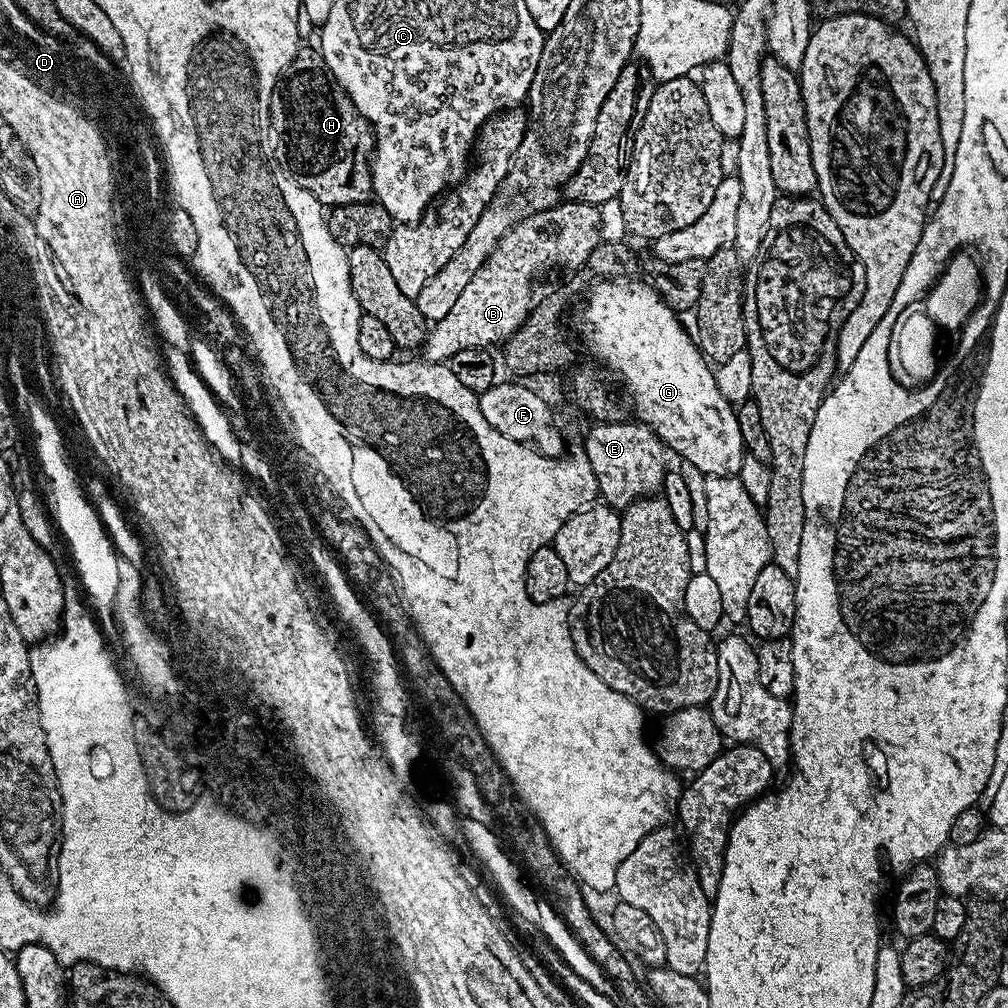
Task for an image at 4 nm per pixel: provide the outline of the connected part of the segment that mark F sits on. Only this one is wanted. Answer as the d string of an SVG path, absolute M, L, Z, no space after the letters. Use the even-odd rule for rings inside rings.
M502 380L493 384L490 390L482 392L479 397L482 416L494 430L512 441L532 445L543 456L558 458L563 455L564 436L556 424L551 408L536 391L524 384Z

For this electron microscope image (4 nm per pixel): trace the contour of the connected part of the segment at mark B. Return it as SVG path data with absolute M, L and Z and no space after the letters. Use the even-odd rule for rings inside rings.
M580 200L561 202L552 208L530 214L518 222L494 246L482 266L466 282L462 294L454 302L446 318L435 321L428 329L422 345L423 359L447 362L458 350L491 349L492 344L503 345L526 322L532 311L532 279L547 270L548 264L576 268L588 264L590 254L601 243L600 209Z

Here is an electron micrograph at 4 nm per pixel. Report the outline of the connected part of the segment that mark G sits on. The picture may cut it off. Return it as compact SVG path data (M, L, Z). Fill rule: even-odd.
M604 278L596 282L580 312L580 336L593 356L589 357L603 365L609 373L620 375L635 419L648 425L665 446L677 452L678 457L689 460L706 476L737 475L746 449L736 417L737 409L722 398L713 365L701 352L693 333L688 333L680 325L681 317L661 299L651 283L632 280L627 284L626 281L624 278Z

